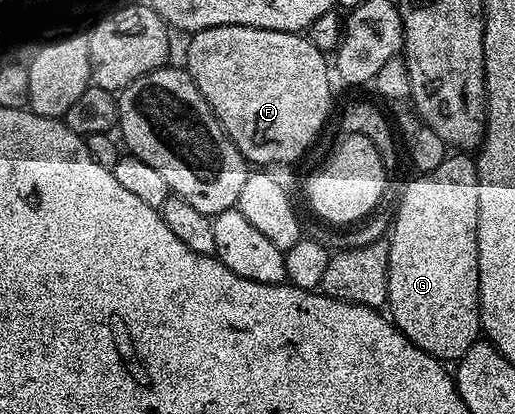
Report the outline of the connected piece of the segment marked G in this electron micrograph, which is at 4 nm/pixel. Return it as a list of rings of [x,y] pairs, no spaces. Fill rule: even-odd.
[[[453,152],[435,168],[426,174],[418,173],[405,186],[401,194],[401,203],[397,206],[397,219],[393,222],[393,235],[387,238],[389,243],[389,267],[387,268],[387,314],[394,326],[407,335],[417,347],[436,358],[442,364],[456,363],[462,358],[483,334],[481,329],[481,301],[479,300],[479,256],[477,255],[477,221],[479,220],[479,180],[476,161],[468,153]]]

